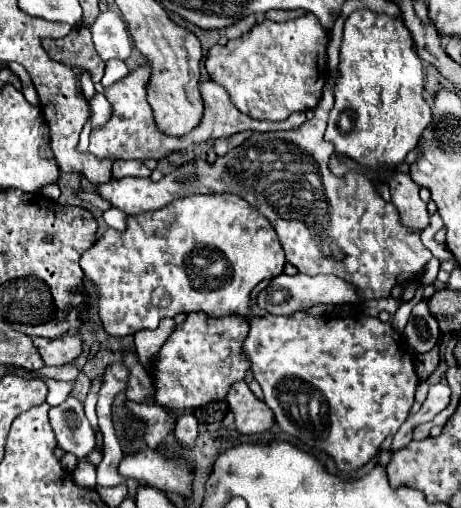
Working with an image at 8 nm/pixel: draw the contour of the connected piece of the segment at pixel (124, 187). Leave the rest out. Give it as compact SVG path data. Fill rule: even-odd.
M325 88L319 104L313 108L315 116L295 130L263 134L255 132L249 140L245 140L245 144L233 148L231 152L227 152L227 156L217 158L215 164L209 164L205 160L199 160L199 164L183 164L175 168L171 174L163 176L159 182L131 176L111 180L107 184L99 184L99 194L129 216L159 210L167 206L171 200L185 198L191 194L221 194L221 192L239 194L271 222L279 236L287 262L291 262L301 274L307 276L335 274L343 280L351 280L351 284L359 284L359 288L363 288L363 300L387 298L393 286L405 284L425 270L427 262L431 260L431 252L423 246L419 232L411 232L399 222L397 208L377 194L375 186L367 176L345 174L343 178L337 178L329 172L327 162L333 154L333 144L327 142L323 134L331 108L333 96L331 90Z

